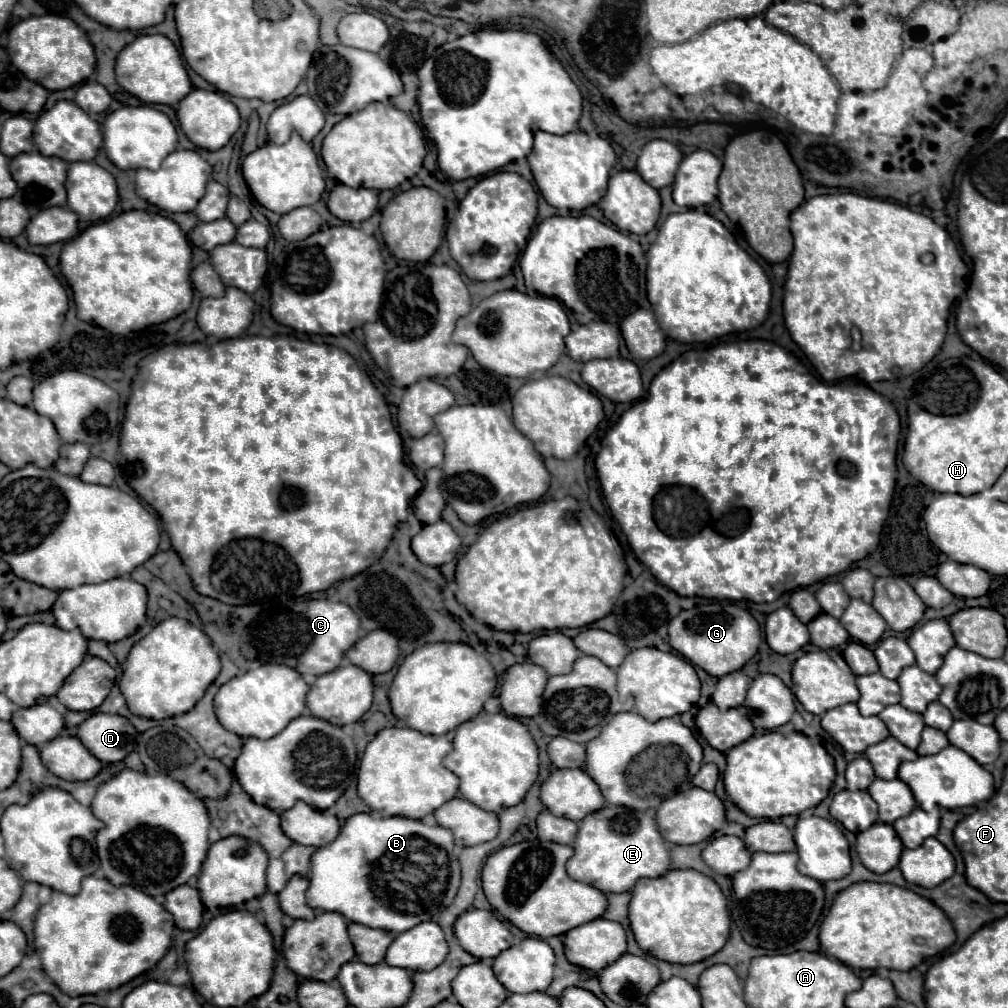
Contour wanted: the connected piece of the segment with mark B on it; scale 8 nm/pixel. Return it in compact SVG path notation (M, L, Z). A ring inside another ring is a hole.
M350 816L344 822L338 838L330 842L330 846L318 848L312 854L310 866L310 886L306 890L306 902L310 908L338 912L350 922L358 922L370 928L382 928L396 934L410 930L418 922L432 920L436 912L442 912L446 906L452 904L460 886L460 864L454 854L452 832L444 826L426 826L420 820L402 816Z

